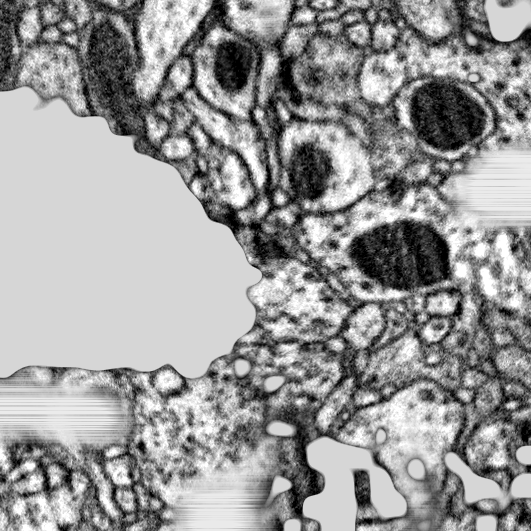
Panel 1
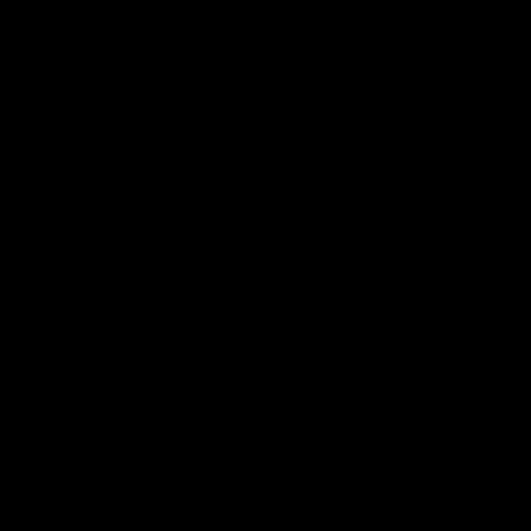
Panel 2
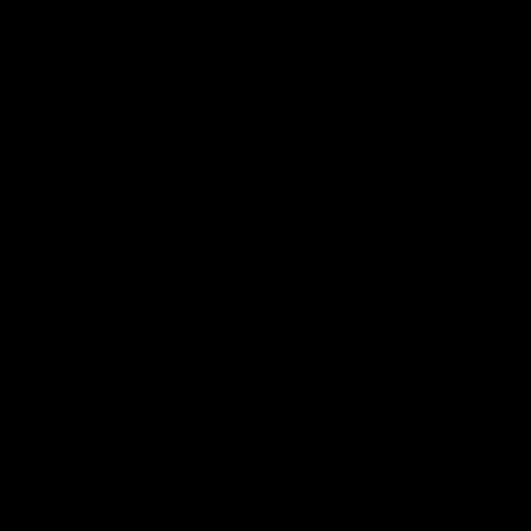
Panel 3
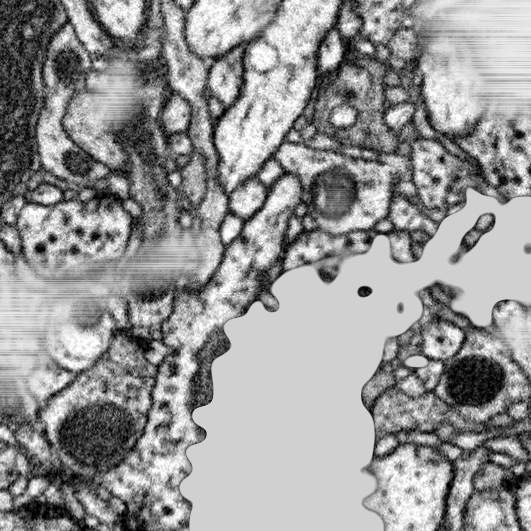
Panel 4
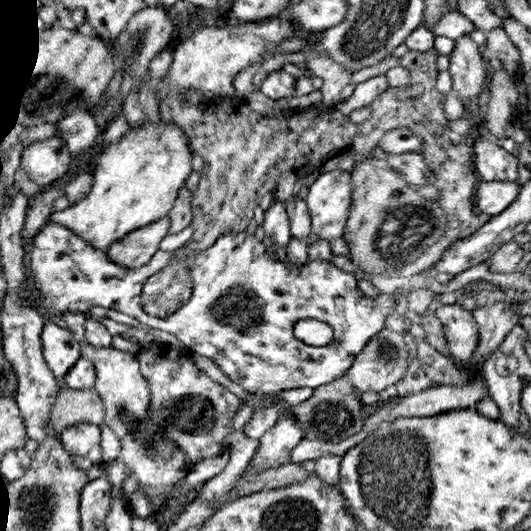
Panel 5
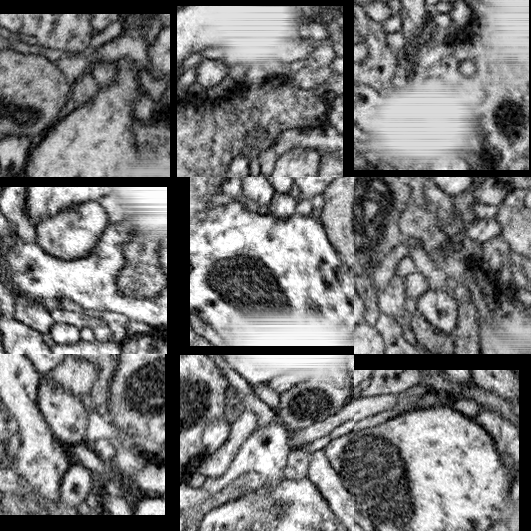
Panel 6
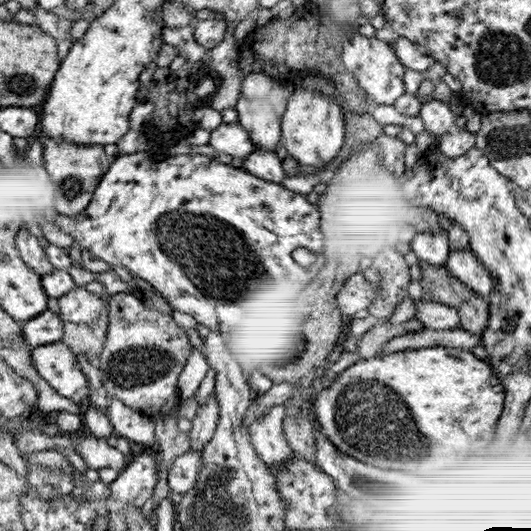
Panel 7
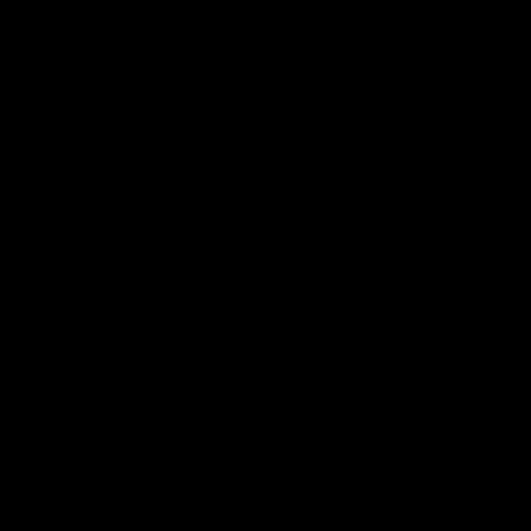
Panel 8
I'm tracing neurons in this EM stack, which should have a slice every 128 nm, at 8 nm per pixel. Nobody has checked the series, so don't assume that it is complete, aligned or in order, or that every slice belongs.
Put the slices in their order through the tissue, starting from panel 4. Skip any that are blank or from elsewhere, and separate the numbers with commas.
4, 1, 7, 6, 5

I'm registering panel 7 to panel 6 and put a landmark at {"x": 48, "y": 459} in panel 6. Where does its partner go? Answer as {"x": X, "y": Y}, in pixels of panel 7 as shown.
{"x": 57, "y": 426}

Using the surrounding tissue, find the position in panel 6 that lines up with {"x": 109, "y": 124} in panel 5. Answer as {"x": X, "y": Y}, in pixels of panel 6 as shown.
{"x": 48, "y": 130}

